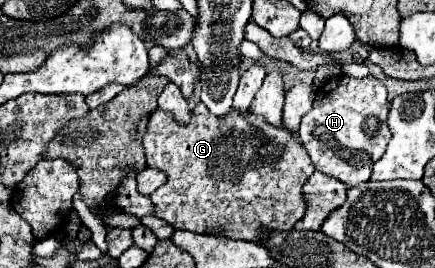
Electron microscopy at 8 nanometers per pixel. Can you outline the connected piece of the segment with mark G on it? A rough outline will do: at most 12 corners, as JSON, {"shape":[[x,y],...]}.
{"shape":[[152,113],[150,199],[174,229],[290,233],[316,171],[254,115]]}

